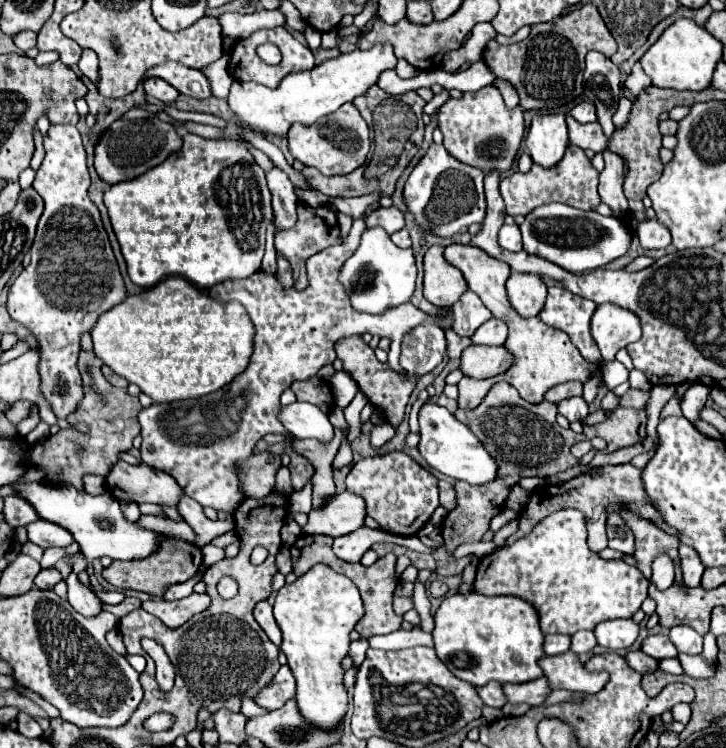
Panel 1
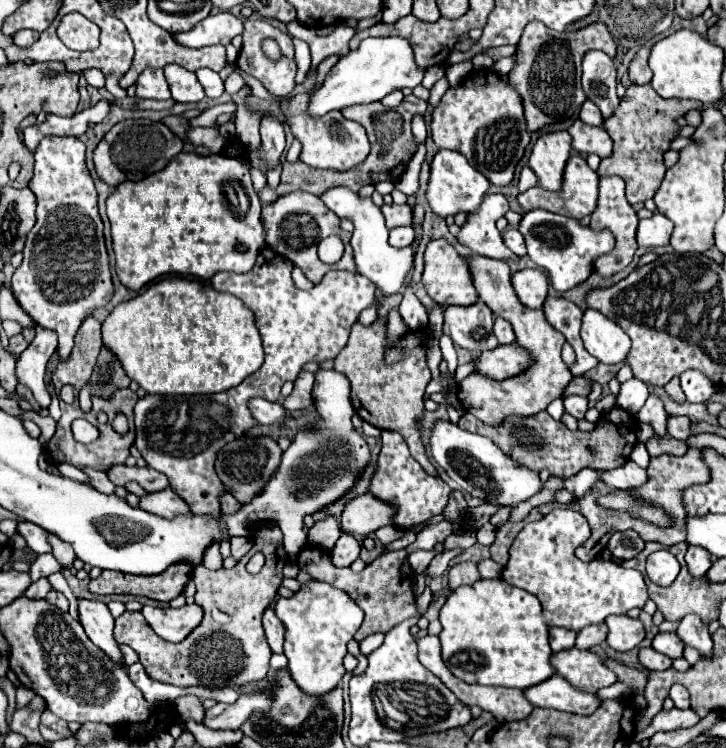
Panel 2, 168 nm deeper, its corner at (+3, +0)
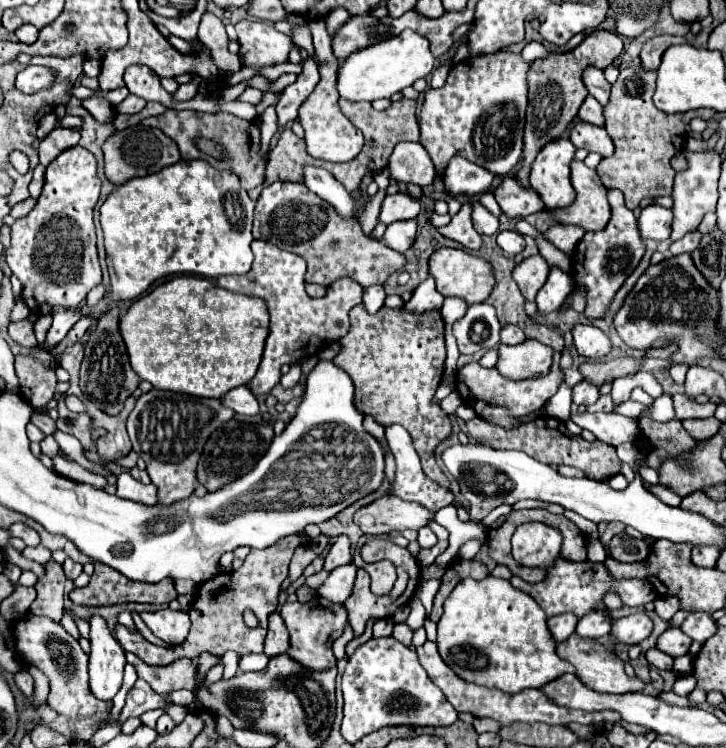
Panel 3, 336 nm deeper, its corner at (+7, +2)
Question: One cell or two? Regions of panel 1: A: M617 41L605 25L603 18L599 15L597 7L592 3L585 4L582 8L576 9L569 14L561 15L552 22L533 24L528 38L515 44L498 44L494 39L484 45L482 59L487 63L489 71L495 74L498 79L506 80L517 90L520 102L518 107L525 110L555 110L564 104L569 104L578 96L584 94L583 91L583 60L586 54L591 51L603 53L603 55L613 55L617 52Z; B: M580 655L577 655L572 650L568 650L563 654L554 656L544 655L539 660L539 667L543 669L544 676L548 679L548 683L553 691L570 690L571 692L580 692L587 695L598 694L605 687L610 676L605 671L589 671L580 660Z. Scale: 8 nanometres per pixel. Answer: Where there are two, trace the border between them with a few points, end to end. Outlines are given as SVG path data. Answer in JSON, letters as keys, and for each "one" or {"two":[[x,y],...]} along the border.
{"A":"one","B":"one"}

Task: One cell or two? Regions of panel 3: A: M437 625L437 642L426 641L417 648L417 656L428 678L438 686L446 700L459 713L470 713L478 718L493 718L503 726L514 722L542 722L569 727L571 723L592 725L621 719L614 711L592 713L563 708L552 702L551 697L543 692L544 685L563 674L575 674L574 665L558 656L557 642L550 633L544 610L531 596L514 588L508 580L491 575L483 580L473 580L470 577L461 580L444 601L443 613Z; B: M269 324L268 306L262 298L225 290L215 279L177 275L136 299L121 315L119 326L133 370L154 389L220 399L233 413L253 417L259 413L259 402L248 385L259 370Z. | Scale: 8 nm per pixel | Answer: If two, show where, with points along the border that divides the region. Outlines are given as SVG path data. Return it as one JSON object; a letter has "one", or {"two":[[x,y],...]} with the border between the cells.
{"A":{"two":[[435,642],[441,659],[466,681],[497,687],[510,694],[525,687],[542,689]]},"B":{"two":[[247,386],[233,387],[218,398]]}}

